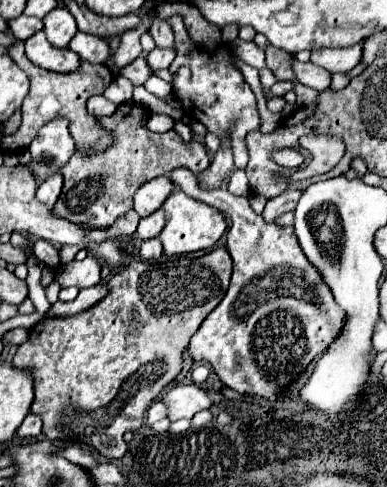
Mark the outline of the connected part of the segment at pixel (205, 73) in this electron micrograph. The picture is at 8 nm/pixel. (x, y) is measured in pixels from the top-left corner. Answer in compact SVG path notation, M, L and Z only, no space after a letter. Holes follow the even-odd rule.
M179 16L171 18L169 24L173 26L175 32L175 44L179 44L179 53L169 67L173 74L173 92L181 100L183 114L189 116L191 120L201 122L209 132L213 132L217 138L227 136L231 142L231 150L235 156L235 166L245 168L247 166L247 146L245 146L245 136L251 130L259 130L261 120L259 120L259 110L257 110L257 100L251 90L251 86L245 82L243 74L231 64L231 50L227 46L221 46L221 50L209 52L209 50L199 50L191 38L187 36L187 30L183 26L183 20ZM181 66L187 66L195 80L189 83L178 83L177 72Z

